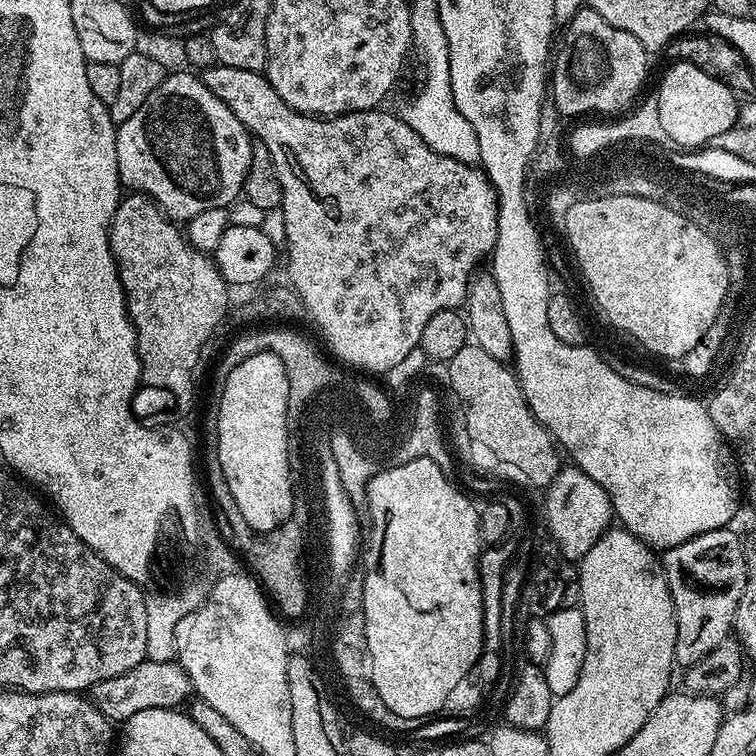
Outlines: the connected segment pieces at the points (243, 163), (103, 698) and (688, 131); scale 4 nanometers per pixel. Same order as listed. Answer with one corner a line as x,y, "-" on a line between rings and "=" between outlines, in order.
188,72
165,75
158,90
116,129
121,185
150,197
165,216
176,222
186,222
202,210
228,208
236,203
244,191
254,143
226,102
216,98
199,75
=
146,659
138,666
134,666
134,670
118,674
118,678
106,678
106,682
98,682
90,689
90,699
98,710
102,710
107,720
123,722
134,718
134,714
139,714
142,710
179,709
189,703
193,692
191,678
175,659
=
687,62
674,65
661,78
660,88
657,87
654,92
658,100
659,121
681,149
696,150
711,145
718,134
734,126
738,99
720,80
723,79
709,69

